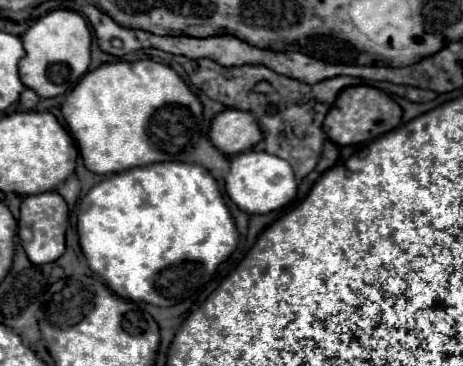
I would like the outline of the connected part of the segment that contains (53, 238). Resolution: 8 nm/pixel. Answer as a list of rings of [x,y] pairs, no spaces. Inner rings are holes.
[[[43,192],[35,196],[25,196],[21,202],[19,218],[19,238],[33,264],[49,264],[63,256],[65,252],[65,228],[67,228],[67,204],[57,192]]]

